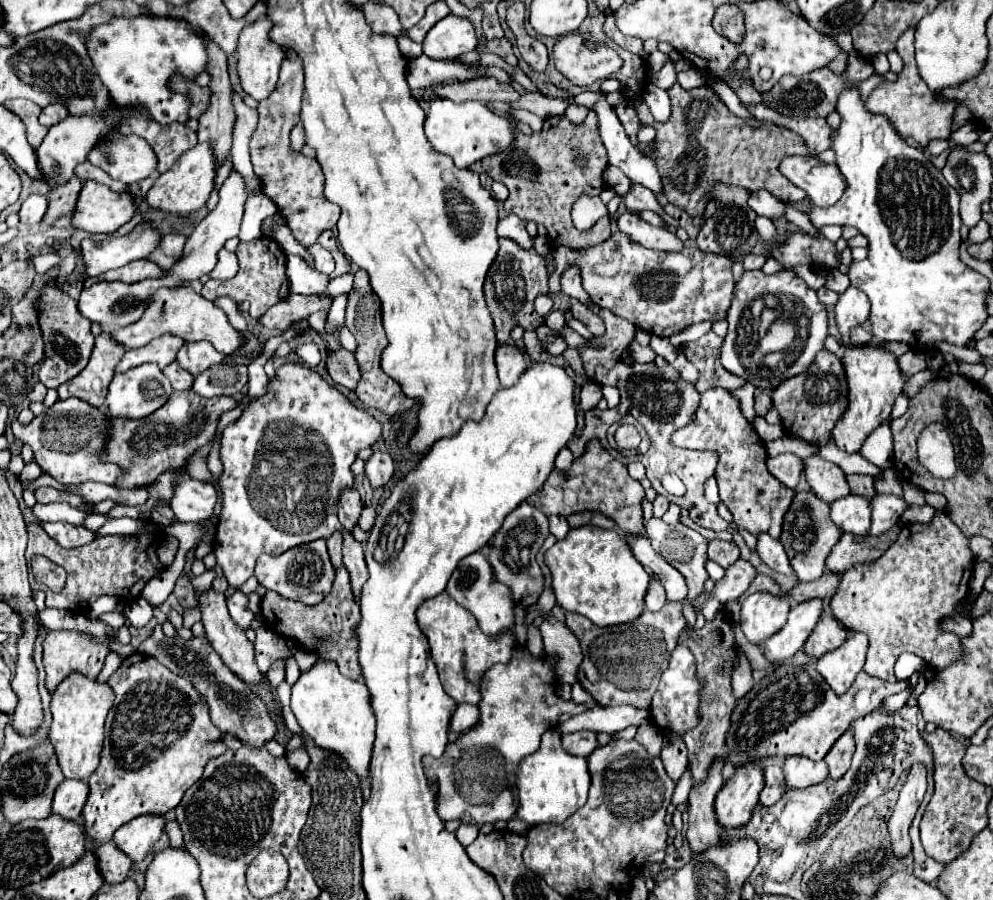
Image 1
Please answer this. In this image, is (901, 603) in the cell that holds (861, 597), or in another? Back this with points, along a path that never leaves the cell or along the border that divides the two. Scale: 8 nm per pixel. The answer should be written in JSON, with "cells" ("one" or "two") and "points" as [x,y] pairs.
{"cells":"one","points":[[861,596]]}

